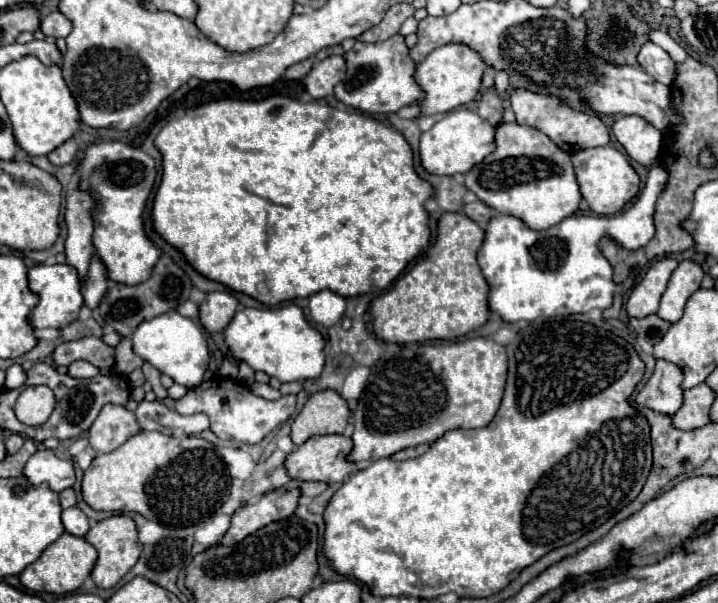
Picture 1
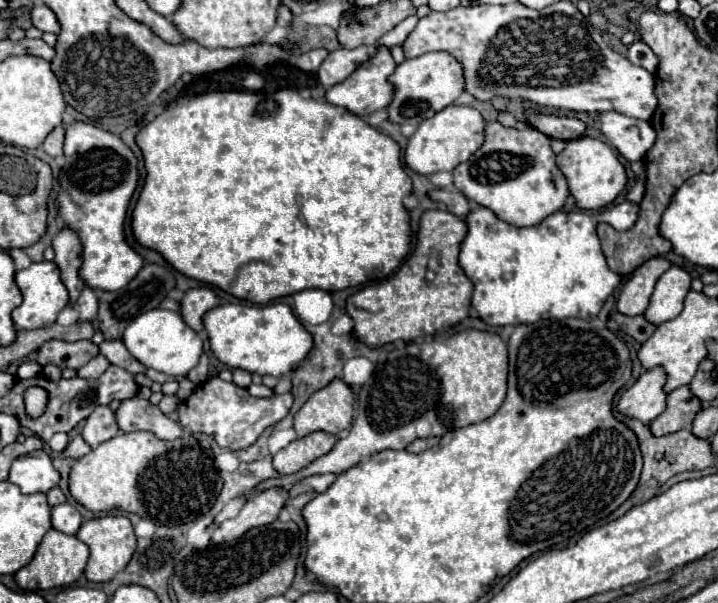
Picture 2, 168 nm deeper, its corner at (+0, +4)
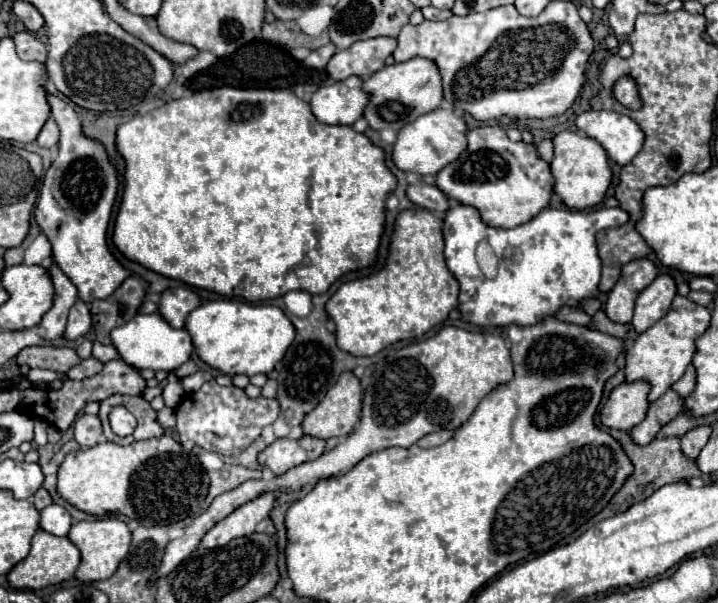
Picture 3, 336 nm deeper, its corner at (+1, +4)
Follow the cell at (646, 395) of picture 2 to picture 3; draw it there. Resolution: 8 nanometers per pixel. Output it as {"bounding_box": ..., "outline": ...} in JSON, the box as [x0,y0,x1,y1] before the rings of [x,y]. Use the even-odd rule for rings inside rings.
{"bounding_box":[600,381,650,431],"outline":[[[634,381],[634,383],[618,385],[610,393],[602,409],[602,415],[600,415],[602,423],[612,429],[630,431],[632,427],[636,427],[638,423],[646,419],[646,413],[650,407],[648,393],[650,393],[648,381]]]}

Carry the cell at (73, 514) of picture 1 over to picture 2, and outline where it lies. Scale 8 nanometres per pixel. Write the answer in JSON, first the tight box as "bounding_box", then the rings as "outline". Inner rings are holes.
{"bounding_box":[51,505,83,535],"outline":[[[57,505],[51,509],[51,525],[53,529],[65,533],[65,535],[75,535],[81,527],[83,519],[79,515],[79,511],[73,505]]]}

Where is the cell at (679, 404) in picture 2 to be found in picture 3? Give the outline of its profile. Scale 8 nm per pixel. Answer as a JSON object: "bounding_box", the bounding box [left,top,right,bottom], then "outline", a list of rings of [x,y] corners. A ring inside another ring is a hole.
{"bounding_box":[630,389,684,445],"outline":[[[668,389],[660,399],[656,399],[656,401],[650,405],[646,419],[630,431],[634,443],[648,445],[648,443],[656,437],[656,433],[658,433],[666,423],[670,423],[672,419],[676,419],[682,411],[684,411],[684,397],[676,395],[674,389]]]}

